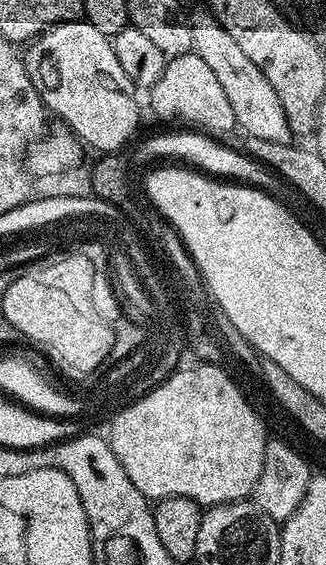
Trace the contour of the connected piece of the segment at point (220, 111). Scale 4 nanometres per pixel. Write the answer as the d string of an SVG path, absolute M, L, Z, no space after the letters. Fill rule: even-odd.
M195 53L180 54L169 58L163 68L163 76L147 92L149 106L161 122L174 122L177 128L198 131L213 139L224 139L224 134L237 130L235 112L227 101L227 95L219 80L211 73L211 67L204 60L199 60Z

